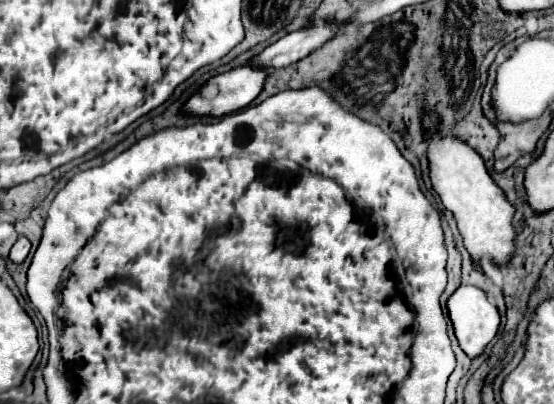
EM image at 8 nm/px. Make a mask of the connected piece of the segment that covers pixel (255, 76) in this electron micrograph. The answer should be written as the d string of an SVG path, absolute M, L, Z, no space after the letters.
M240 66L230 72L218 74L210 78L196 94L192 94L180 108L184 116L224 116L230 112L236 112L240 108L246 108L262 90L266 80L266 72L252 68L252 66Z

